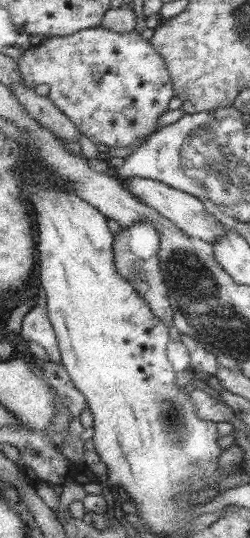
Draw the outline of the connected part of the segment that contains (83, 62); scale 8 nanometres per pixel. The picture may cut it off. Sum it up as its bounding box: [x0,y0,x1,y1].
[19,26,175,147]

